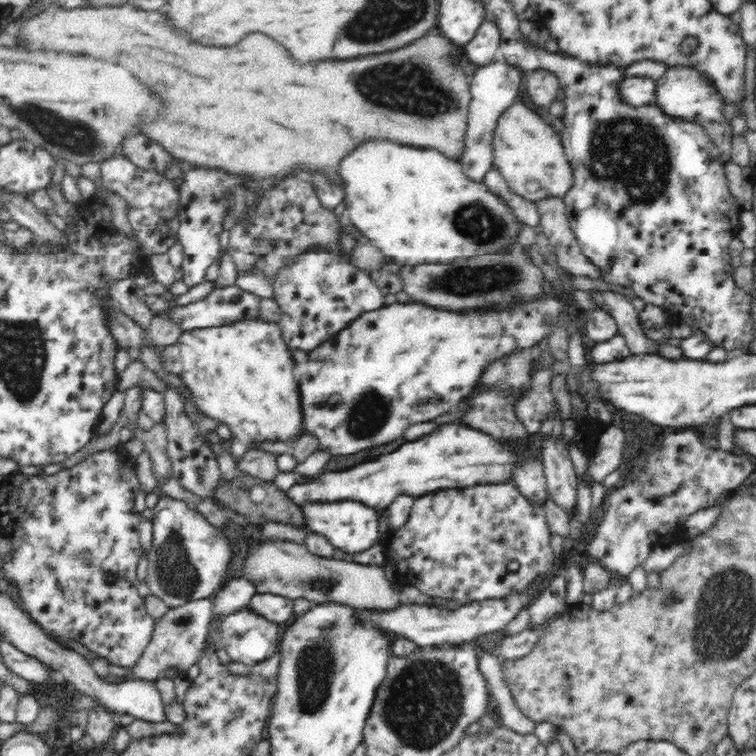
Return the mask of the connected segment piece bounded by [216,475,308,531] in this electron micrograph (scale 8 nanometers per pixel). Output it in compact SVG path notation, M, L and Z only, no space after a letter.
M244 475L236 479L232 484L220 484L216 501L225 503L228 508L237 513L248 521L249 526L253 529L261 529L266 524L282 523L308 531L308 519L304 515L304 510L300 506L293 504L284 491L278 490L272 482L263 482L260 478Z

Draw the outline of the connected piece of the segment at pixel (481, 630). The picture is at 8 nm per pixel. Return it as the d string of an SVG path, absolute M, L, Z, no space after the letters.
M536 585L526 594L520 596L510 596L506 599L490 599L483 601L472 601L462 604L458 608L450 610L424 605L404 605L395 611L368 611L364 610L361 618L368 622L375 622L376 626L384 630L391 630L404 639L411 640L421 648L455 647L466 643L474 644L477 638L490 634L490 632L500 632L516 616L518 611L528 608L529 595L532 595Z

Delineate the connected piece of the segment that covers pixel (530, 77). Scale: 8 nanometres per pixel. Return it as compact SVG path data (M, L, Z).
M539 70L528 73L526 80L526 94L532 102L540 108L550 109L552 102L557 100L558 90L562 86L556 75L548 71Z

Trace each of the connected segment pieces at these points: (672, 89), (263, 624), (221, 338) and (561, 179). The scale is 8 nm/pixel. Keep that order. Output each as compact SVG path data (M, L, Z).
M686 67L667 68L666 72L654 82L652 106L656 106L664 115L673 119L686 119L704 125L711 136L712 142L718 147L721 158L731 162L733 153L733 135L731 125L722 112L721 98L712 91L712 87L696 75L696 71Z
M240 609L223 618L221 624L222 647L232 661L243 662L250 667L277 653L281 627L280 624L268 622L248 609Z
M245 317L242 320L232 320L228 324L208 328L196 328L184 331L178 338L178 344L194 346L198 352L196 368L184 370L178 374L178 382L190 392L190 400L199 410L210 418L229 426L233 435L231 458L235 468L249 450L251 443L263 441L287 440L293 435L300 435L300 403L296 382L292 376L293 359L288 345L282 338L279 326L263 317Z
M522 103L512 104L502 112L501 116L498 116L492 138L490 138L490 146L492 147L493 168L506 179L509 187L516 194L529 201L548 196L562 197L572 184L572 167L566 161L560 136L552 130L550 125L544 123L540 115L532 112Z

